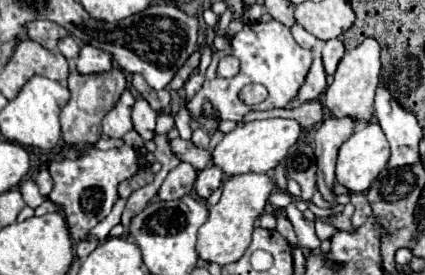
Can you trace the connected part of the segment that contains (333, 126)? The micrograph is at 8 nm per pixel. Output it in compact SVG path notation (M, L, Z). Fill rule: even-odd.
M328 118L320 124L314 136L314 154L316 154L316 186L324 200L332 202L336 198L334 194L334 166L336 166L336 154L344 140L350 138L350 134L356 130L356 122L352 118Z

